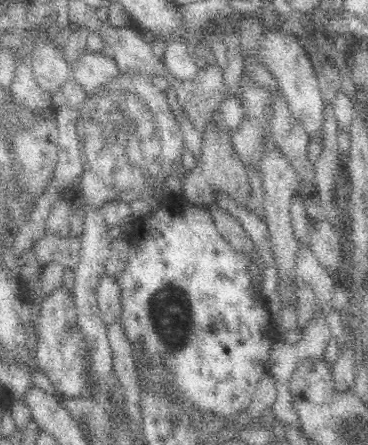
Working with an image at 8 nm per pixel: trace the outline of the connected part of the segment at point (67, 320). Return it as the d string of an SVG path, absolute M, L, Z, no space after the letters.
M60 286L43 300L36 324L37 338L33 366L40 370L64 397L81 397L86 377L86 348L82 332L78 328L73 295L70 295L68 287Z

